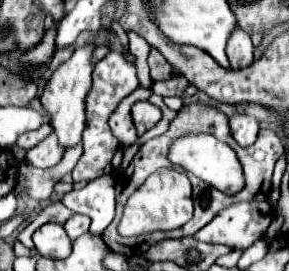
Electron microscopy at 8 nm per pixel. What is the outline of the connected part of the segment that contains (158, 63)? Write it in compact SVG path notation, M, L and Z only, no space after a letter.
M155 48L151 50L147 62L149 62L149 68L151 68L151 78L153 78L153 80L167 80L167 78L171 78L171 76L177 74L177 72L169 66L169 62L165 62L163 54L159 54Z

